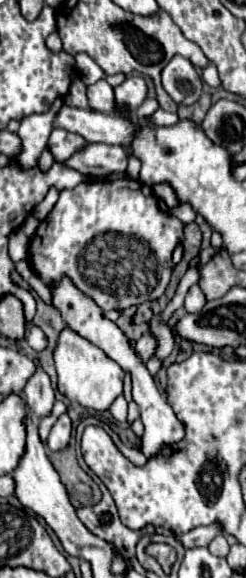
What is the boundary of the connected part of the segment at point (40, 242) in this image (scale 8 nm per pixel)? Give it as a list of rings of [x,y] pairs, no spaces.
[[[126,177],[116,179],[116,181],[96,181],[96,183],[78,185],[76,189],[70,189],[70,191],[60,191],[58,203],[54,205],[50,215],[44,219],[44,223],[40,223],[36,235],[30,239],[30,263],[34,265],[34,271],[40,275],[40,279],[44,283],[50,283],[52,279],[60,279],[62,275],[68,275],[74,281],[74,285],[78,289],[82,289],[86,295],[90,295],[104,311],[128,309],[128,307],[134,307],[134,305],[140,305],[140,303],[146,303],[146,301],[152,301],[152,299],[158,299],[160,295],[164,295],[164,289],[166,289],[166,285],[170,281],[170,273],[172,273],[172,261],[170,259],[172,259],[176,245],[182,243],[182,241],[184,241],[184,223],[160,209],[152,187],[148,187],[140,181],[134,181],[134,179],[126,179]]]

